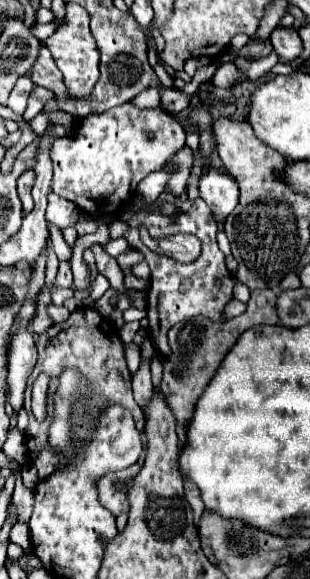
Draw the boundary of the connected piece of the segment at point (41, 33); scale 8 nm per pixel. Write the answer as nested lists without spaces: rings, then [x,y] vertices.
[[[59,19],[59,21],[51,21],[47,25],[33,25],[31,27],[31,33],[37,37],[37,39],[47,39],[49,35],[53,35],[53,31],[57,31],[61,25],[65,23],[65,19]]]

